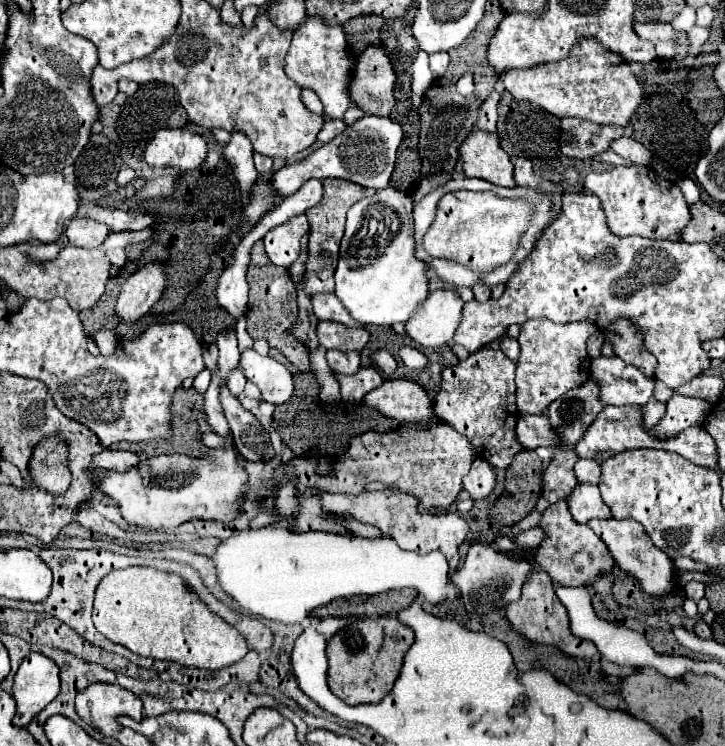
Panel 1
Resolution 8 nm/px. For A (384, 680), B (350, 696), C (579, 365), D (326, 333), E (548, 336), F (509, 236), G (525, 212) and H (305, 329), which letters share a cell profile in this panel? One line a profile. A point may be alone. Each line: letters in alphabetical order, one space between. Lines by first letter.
A B
C E
D
F G
H

